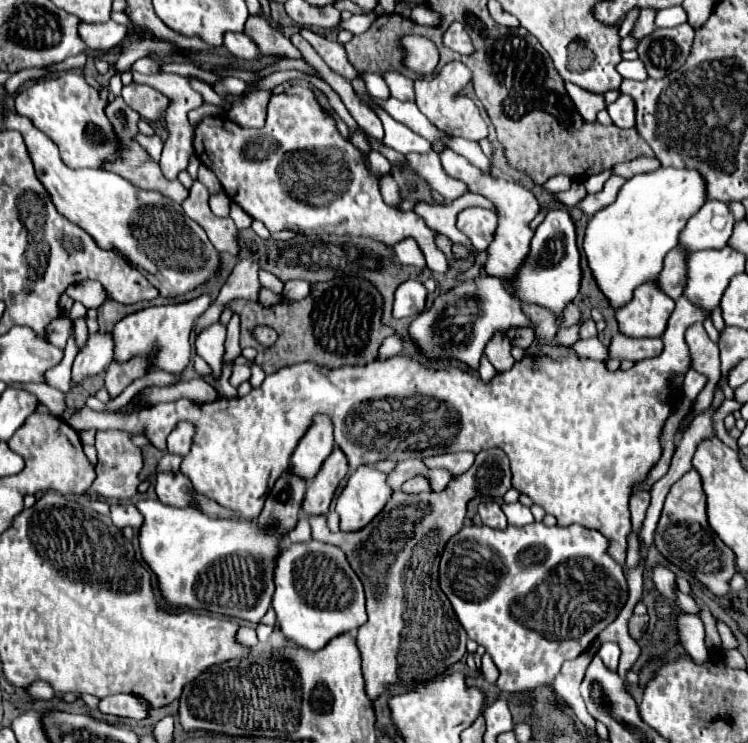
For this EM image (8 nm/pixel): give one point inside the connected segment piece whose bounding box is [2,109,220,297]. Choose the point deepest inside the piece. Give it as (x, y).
(152, 232)

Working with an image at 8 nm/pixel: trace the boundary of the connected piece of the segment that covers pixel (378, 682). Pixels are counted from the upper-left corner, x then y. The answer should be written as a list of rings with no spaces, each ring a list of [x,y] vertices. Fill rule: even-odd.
[[[498,447],[482,451],[476,455],[474,465],[462,475],[450,481],[450,485],[442,493],[418,493],[408,495],[404,491],[394,491],[386,507],[376,515],[376,519],[354,533],[332,533],[326,525],[326,515],[312,515],[312,537],[318,541],[332,543],[340,547],[350,563],[350,567],[360,577],[364,591],[366,591],[366,609],[368,621],[358,629],[358,649],[362,653],[362,675],[364,675],[364,689],[366,695],[376,701],[390,685],[400,683],[418,683],[424,677],[438,677],[448,667],[458,663],[466,655],[466,631],[456,619],[452,603],[444,595],[438,583],[438,563],[444,551],[444,545],[456,535],[466,519],[466,505],[470,499],[478,495],[478,487],[492,487],[492,491],[500,491],[500,497],[510,489],[510,461],[506,453]]]

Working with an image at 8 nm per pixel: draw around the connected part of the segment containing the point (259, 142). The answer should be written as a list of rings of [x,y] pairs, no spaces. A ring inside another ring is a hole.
[[[308,87],[300,93],[286,91],[272,95],[268,103],[266,125],[262,129],[242,129],[228,117],[214,117],[214,115],[202,117],[202,121],[196,125],[194,149],[200,163],[204,163],[216,173],[226,195],[234,203],[238,203],[250,217],[260,219],[270,233],[282,229],[292,229],[302,235],[350,233],[350,235],[370,237],[382,243],[396,243],[408,237],[404,213],[386,207],[380,195],[378,175],[390,173],[388,159],[382,157],[382,161],[374,161],[374,157],[370,155],[372,173],[374,173],[372,177],[370,169],[362,161],[362,153],[348,139],[342,139],[338,131],[334,131],[334,123],[330,123],[330,119],[322,115],[322,107],[318,105],[314,93]]]

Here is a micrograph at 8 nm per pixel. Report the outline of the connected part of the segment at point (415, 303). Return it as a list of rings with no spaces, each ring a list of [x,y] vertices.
[[[408,279],[396,291],[392,315],[396,319],[414,317],[414,315],[424,311],[424,305],[426,305],[426,287],[422,283],[418,283],[418,281]]]

